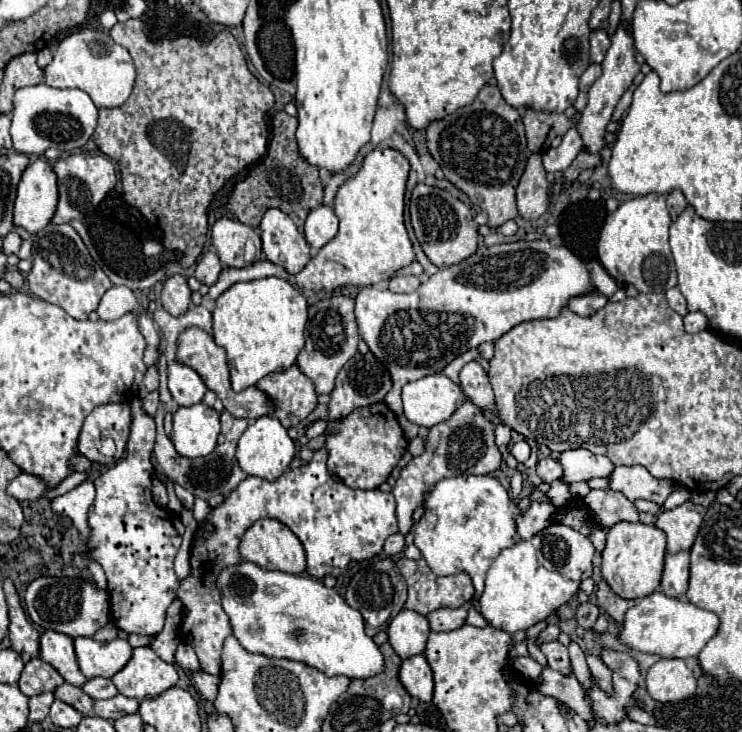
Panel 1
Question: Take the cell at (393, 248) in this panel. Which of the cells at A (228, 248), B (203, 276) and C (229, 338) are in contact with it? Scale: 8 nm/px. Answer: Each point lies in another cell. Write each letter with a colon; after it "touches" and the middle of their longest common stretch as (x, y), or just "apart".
A: touches (243, 266)
B: touches (217, 278)
C: touches (253, 280)

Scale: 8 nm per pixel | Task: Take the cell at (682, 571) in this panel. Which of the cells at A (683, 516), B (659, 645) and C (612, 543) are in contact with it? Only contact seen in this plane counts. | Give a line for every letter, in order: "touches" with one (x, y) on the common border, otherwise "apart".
A: touches (678, 551)
B: touches (669, 596)
C: touches (662, 571)

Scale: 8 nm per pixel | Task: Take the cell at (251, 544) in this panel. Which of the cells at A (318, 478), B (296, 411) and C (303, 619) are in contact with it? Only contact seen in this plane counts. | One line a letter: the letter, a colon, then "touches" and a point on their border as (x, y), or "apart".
A: touches (280, 522)
B: apart
C: touches (270, 569)

